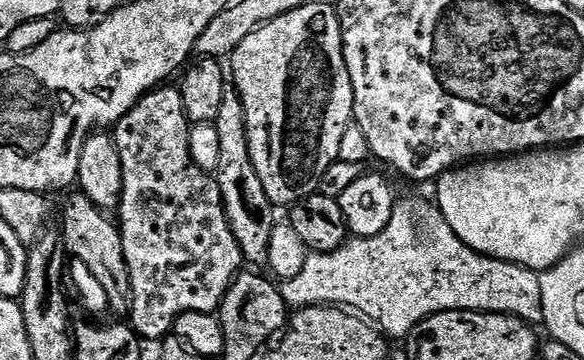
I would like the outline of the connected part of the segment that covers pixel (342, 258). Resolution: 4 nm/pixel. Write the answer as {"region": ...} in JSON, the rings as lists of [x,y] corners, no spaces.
{"region":[[[396,206],[381,233],[368,239],[351,237],[332,251],[308,254],[303,260],[303,268],[282,284],[283,302],[291,309],[308,305],[344,308],[374,325],[387,337],[405,337],[423,319],[446,311],[480,311],[490,315],[511,315],[524,321],[539,315],[536,272],[518,267],[516,263],[477,255],[458,239],[446,238],[422,231],[409,208]]]}

